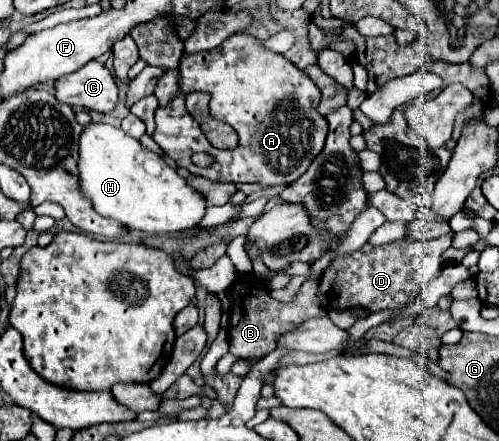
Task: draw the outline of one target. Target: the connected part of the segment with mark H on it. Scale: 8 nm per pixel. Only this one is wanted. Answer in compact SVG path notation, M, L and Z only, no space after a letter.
M105 122L85 124L79 138L77 182L81 194L107 218L143 232L183 232L195 228L205 214L205 200L165 164L145 150L135 138Z

